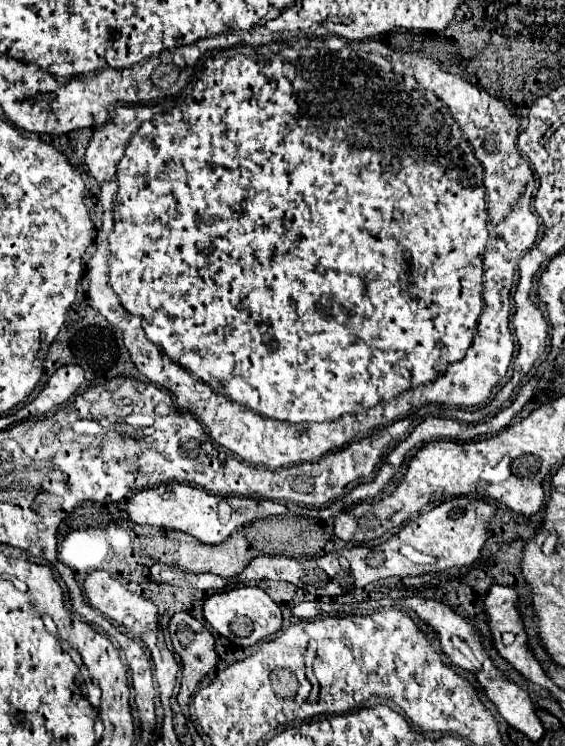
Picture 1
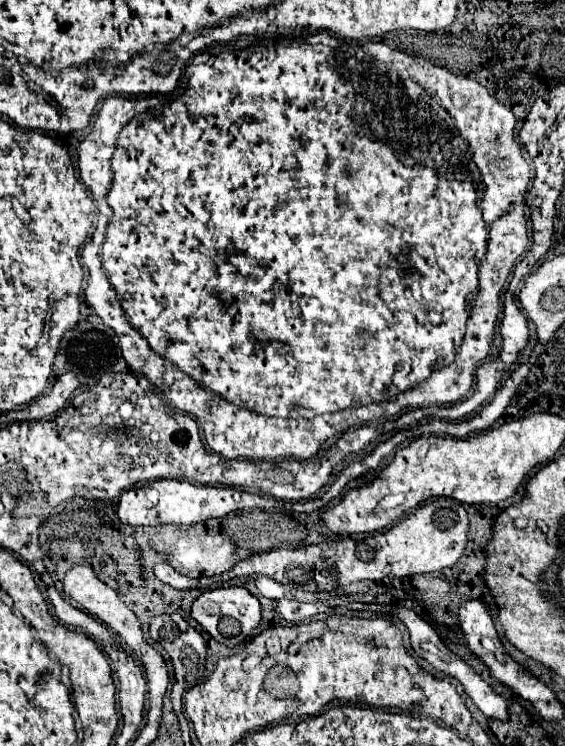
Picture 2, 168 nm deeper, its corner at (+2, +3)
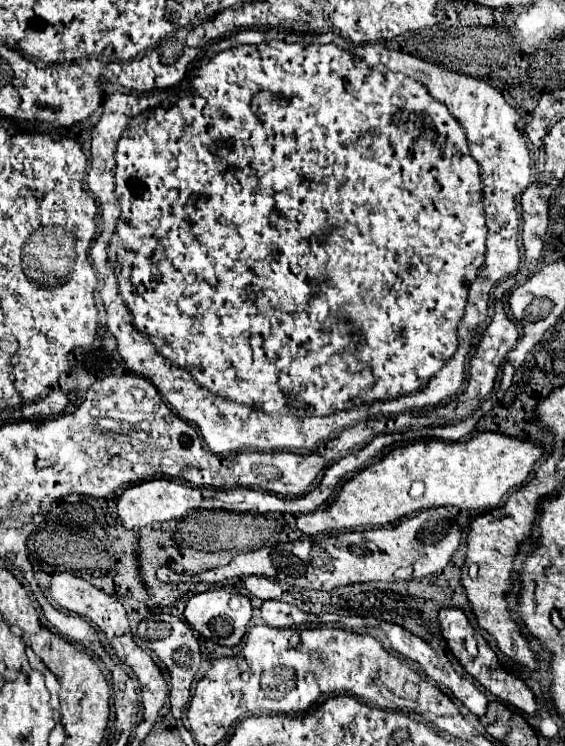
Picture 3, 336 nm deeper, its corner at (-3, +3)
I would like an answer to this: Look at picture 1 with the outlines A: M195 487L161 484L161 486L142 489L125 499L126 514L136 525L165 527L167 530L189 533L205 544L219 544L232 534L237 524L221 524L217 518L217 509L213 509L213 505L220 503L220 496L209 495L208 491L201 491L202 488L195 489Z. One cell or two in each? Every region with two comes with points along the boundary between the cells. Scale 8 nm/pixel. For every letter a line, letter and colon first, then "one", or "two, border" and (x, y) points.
A: one

